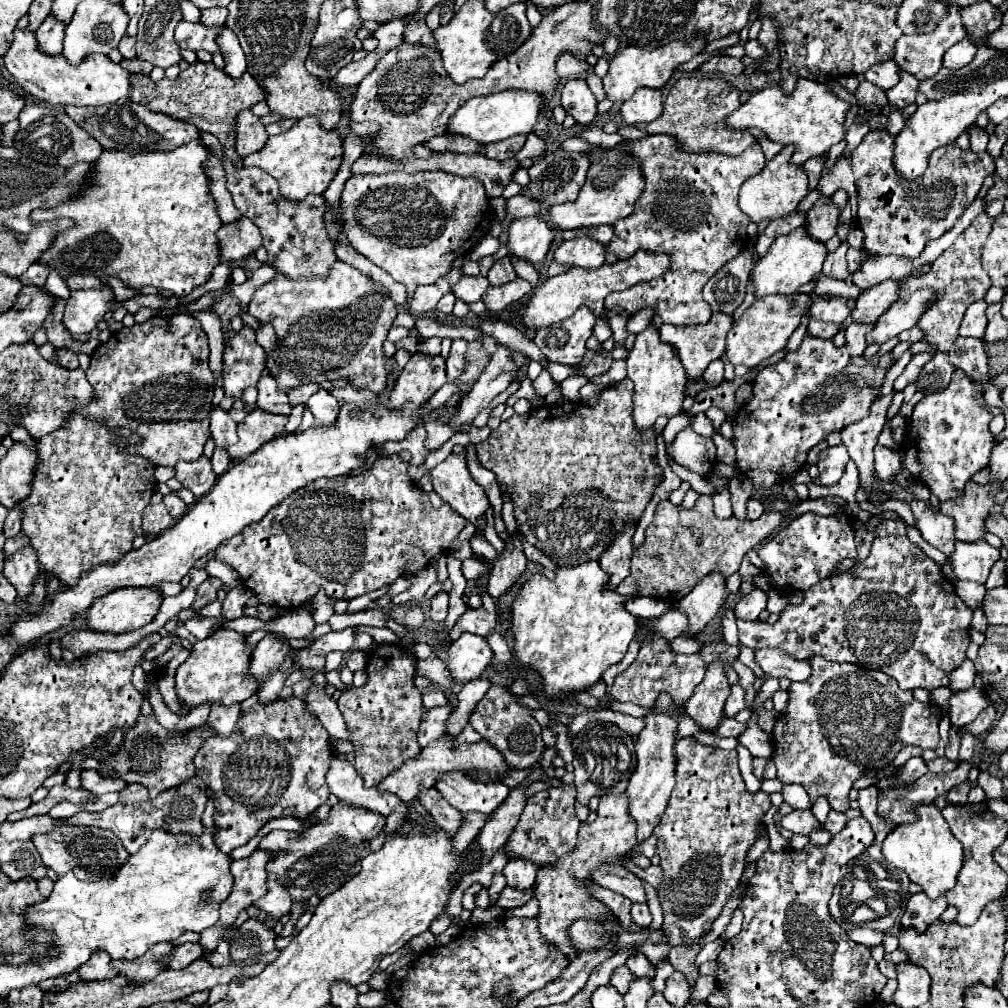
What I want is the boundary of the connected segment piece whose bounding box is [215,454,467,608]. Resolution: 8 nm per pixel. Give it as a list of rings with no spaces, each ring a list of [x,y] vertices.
[[[393,454],[389,458],[379,458],[359,476],[319,478],[271,508],[263,520],[249,524],[237,536],[227,540],[227,544],[221,544],[215,550],[215,560],[233,566],[245,586],[257,594],[261,604],[281,608],[301,608],[311,602],[319,590],[325,590],[331,598],[351,600],[379,590],[395,582],[399,576],[417,574],[429,564],[429,560],[449,552],[453,540],[461,534],[467,522],[453,512],[447,502],[435,508],[429,500],[429,492],[421,490],[407,470],[409,462],[401,460],[399,454]]]

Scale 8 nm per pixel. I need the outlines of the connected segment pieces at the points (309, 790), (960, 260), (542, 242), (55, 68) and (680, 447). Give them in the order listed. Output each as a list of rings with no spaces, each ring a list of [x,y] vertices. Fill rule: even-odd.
[[[301,698],[275,700],[271,704],[257,702],[247,714],[239,718],[239,724],[231,736],[207,738],[195,756],[195,766],[197,776],[201,776],[201,780],[207,784],[207,794],[215,804],[215,846],[229,854],[237,846],[243,846],[253,836],[257,836],[259,830],[273,818],[307,818],[309,812],[317,810],[329,798],[325,774],[329,770],[331,756],[333,750],[327,730],[319,718],[307,710],[307,704]]]
[[[985,212],[981,216],[977,216],[975,222],[959,234],[955,244],[951,248],[947,248],[931,264],[929,272],[907,276],[899,284],[899,298],[907,298],[915,290],[921,290],[921,288],[931,288],[935,292],[935,300],[929,304],[929,308],[923,312],[923,316],[917,320],[915,326],[925,332],[923,340],[929,346],[933,346],[937,352],[949,352],[951,344],[959,336],[957,334],[959,322],[961,322],[967,306],[977,302],[977,300],[983,300],[983,296],[991,288],[991,280],[981,266],[981,246],[983,246],[983,240],[987,238],[987,232],[992,230],[993,220]]]
[[[541,218],[515,220],[509,224],[509,256],[523,258],[531,264],[539,264],[545,260],[553,238],[553,228]]]
[[[27,28],[13,32],[13,42],[3,56],[3,62],[27,92],[53,106],[103,106],[127,98],[131,90],[131,72],[111,62],[109,56],[91,56],[83,64],[71,66],[61,54],[43,56],[37,48],[35,34]]]
[[[683,428],[673,444],[669,446],[667,454],[681,466],[705,476],[717,464],[717,452],[711,438],[697,434],[691,428]]]

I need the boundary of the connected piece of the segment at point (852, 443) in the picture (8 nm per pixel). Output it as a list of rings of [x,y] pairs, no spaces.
[[[887,394],[885,398],[877,398],[875,404],[871,404],[869,414],[847,426],[841,436],[843,436],[843,444],[849,450],[849,456],[855,460],[857,468],[859,468],[859,484],[863,488],[869,490],[869,500],[871,502],[885,502],[891,500],[891,496],[887,492],[877,490],[877,474],[875,474],[875,466],[873,466],[873,446],[877,444],[879,432],[887,420],[887,408],[893,400],[893,394]]]

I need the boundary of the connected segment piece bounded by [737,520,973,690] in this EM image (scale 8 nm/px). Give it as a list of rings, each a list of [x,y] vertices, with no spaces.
[[[883,520],[877,526],[871,554],[863,562],[853,564],[847,572],[841,572],[837,564],[827,578],[823,578],[805,592],[803,604],[787,604],[775,624],[767,624],[761,620],[737,620],[737,628],[739,642],[753,650],[777,648],[799,660],[821,654],[823,658],[833,662],[851,662],[885,672],[897,680],[899,688],[933,690],[937,686],[949,686],[949,674],[967,658],[965,652],[971,644],[971,618],[973,610],[969,610],[961,602],[955,592],[955,584],[951,580],[947,582],[935,560],[925,556],[919,546],[909,542],[909,538],[905,536],[905,522]]]

